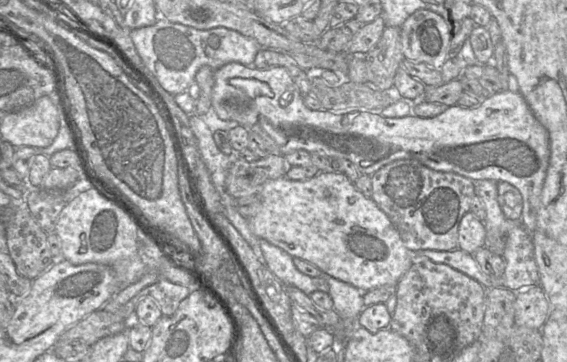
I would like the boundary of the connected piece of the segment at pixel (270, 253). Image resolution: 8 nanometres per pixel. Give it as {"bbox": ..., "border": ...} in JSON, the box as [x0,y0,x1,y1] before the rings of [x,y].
{"bbox":[260,239,330,295],"border":[[[260,239],[260,247],[265,258],[266,266],[285,285],[295,286],[310,295],[315,291],[329,294],[330,288],[321,277],[310,277],[300,272],[295,266],[293,257],[283,249]]]}

